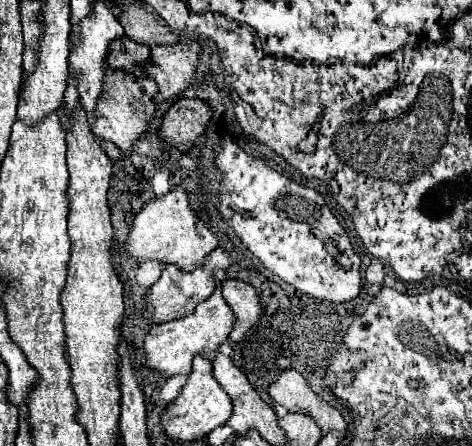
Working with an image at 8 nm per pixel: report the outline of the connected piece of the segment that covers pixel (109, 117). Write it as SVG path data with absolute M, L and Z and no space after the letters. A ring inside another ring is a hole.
M108 67L108 95L104 95L104 99L100 99L96 107L96 125L92 127L92 131L116 143L124 153L130 153L134 143L148 131L148 127L154 121L156 103L152 101L152 97L156 93L158 93L158 85L150 77L134 79L126 73L112 71Z

